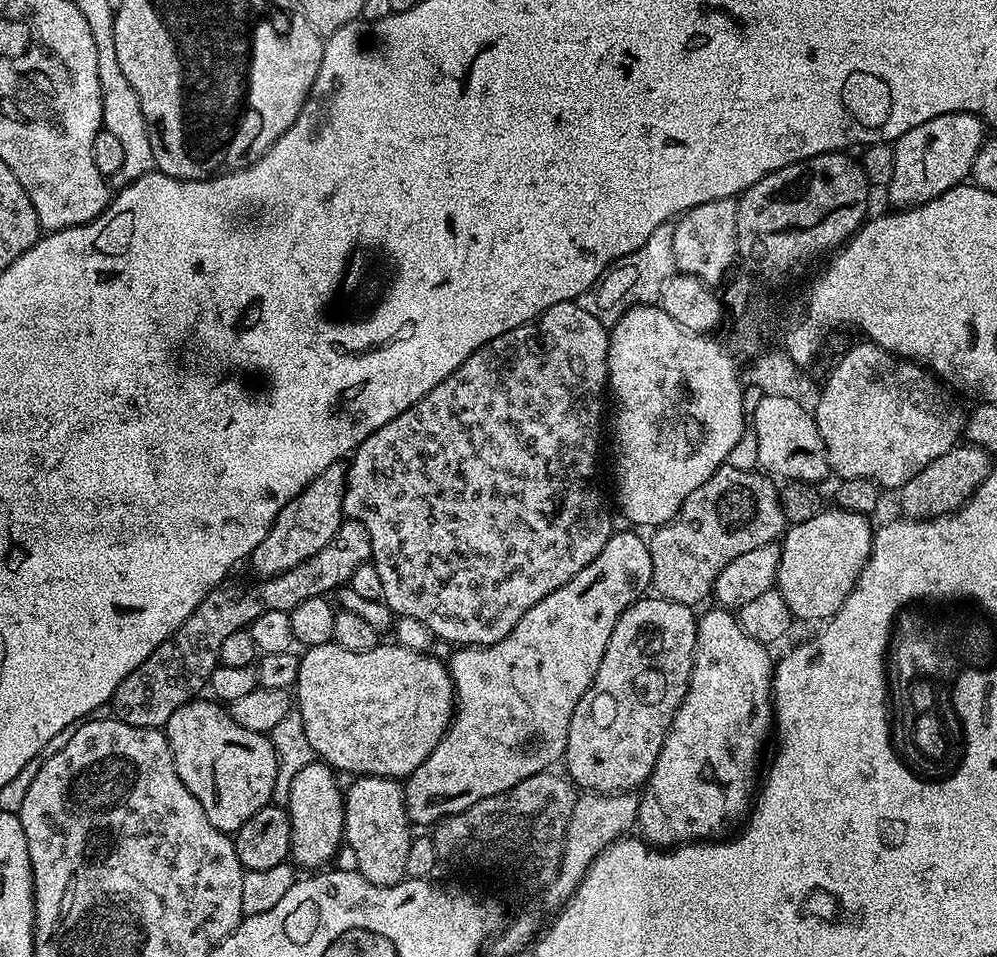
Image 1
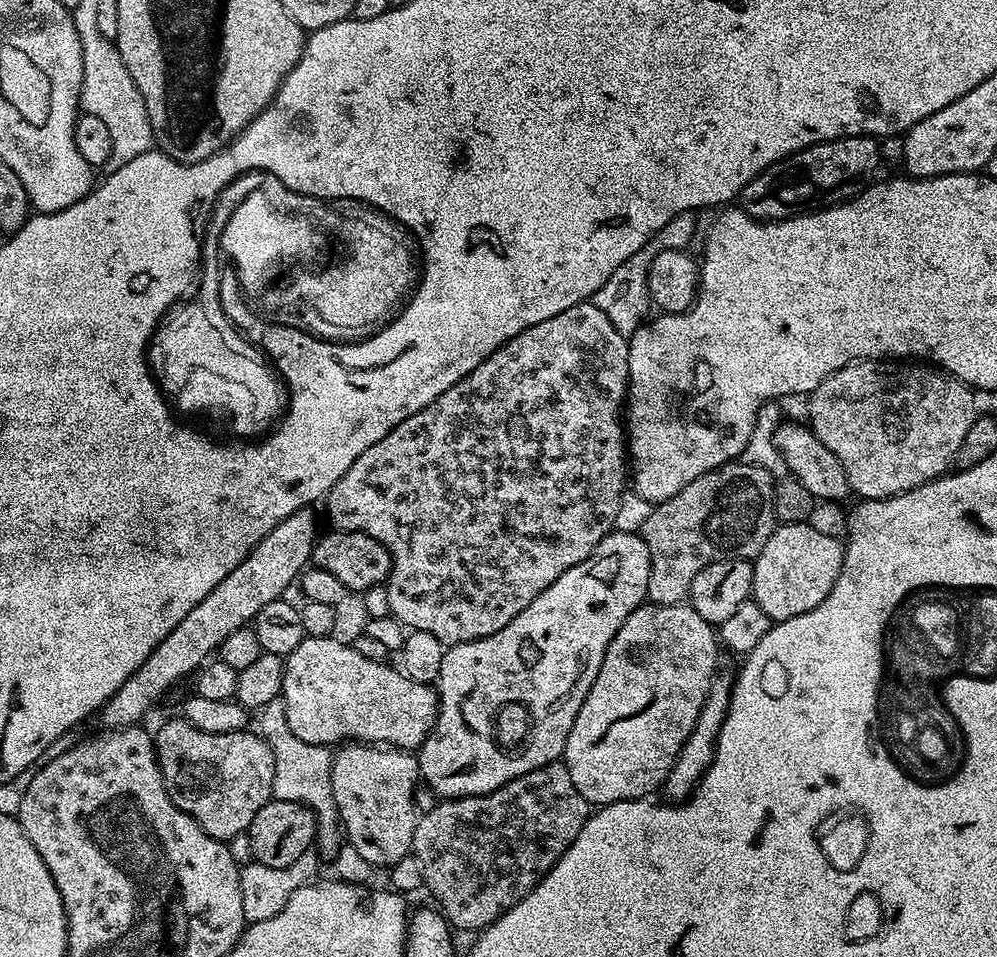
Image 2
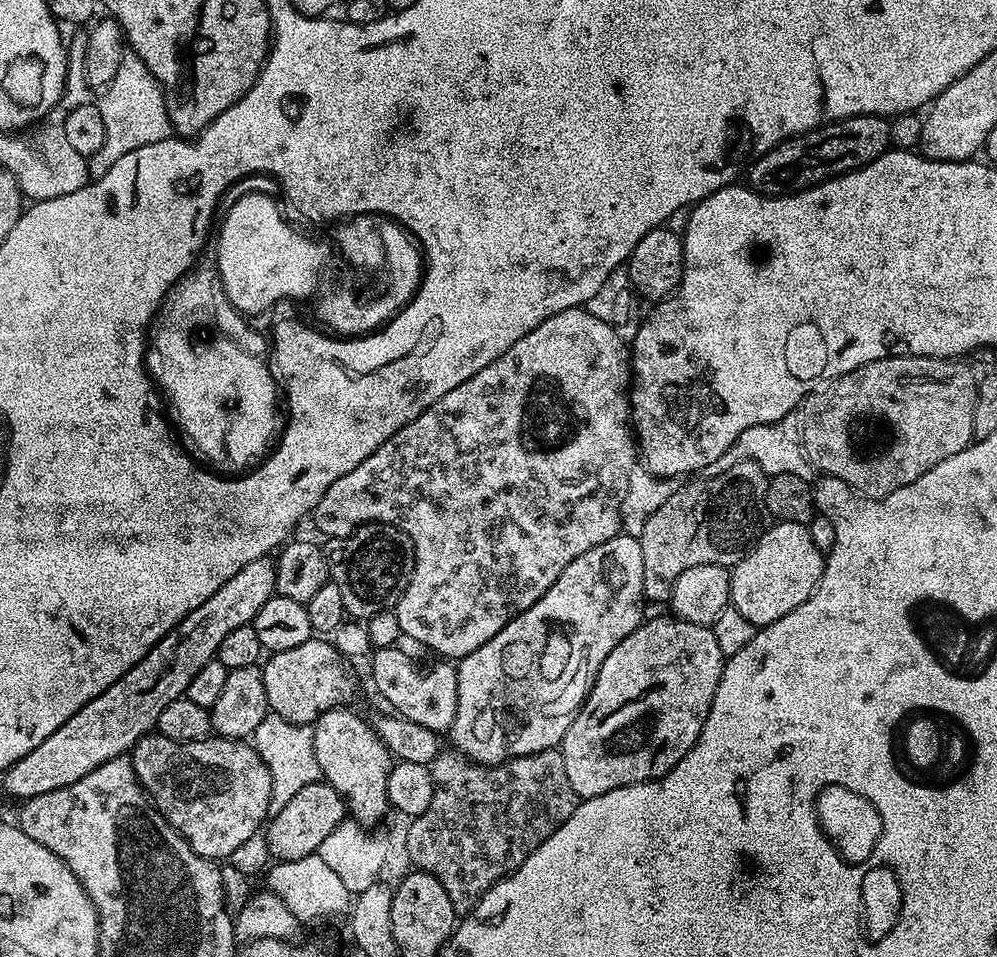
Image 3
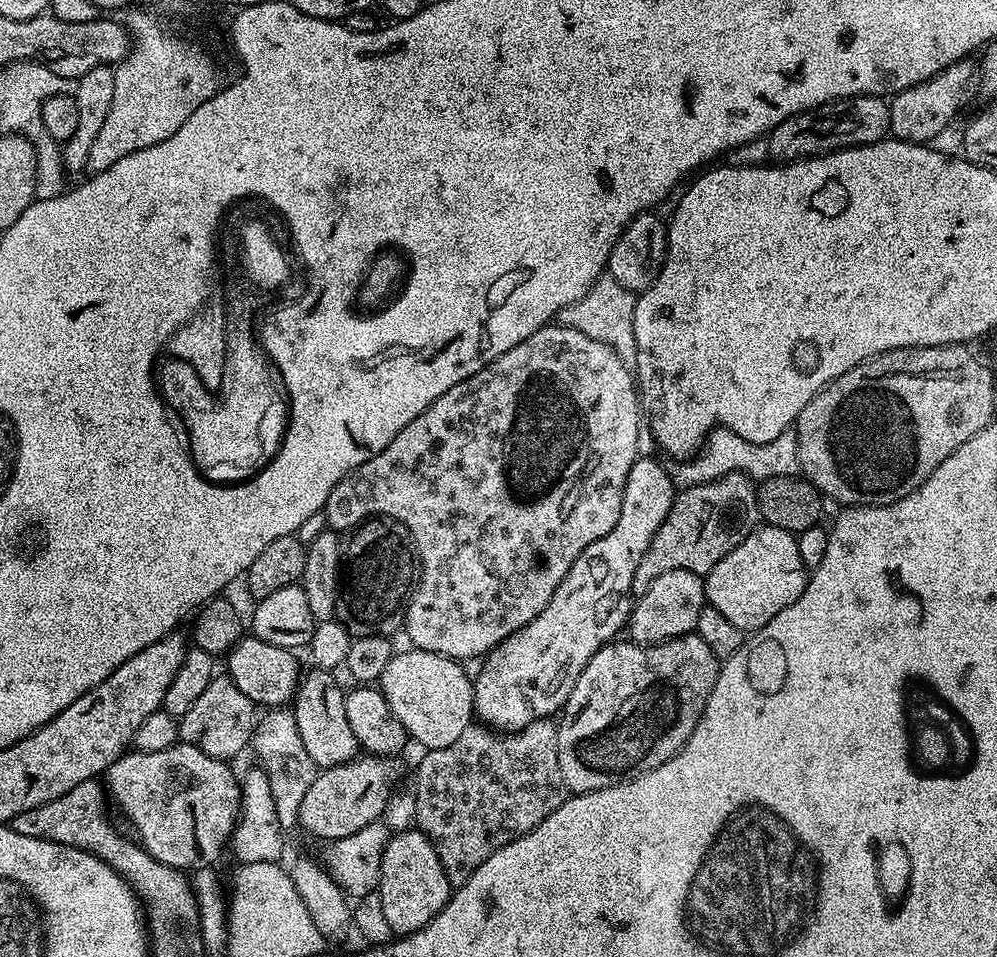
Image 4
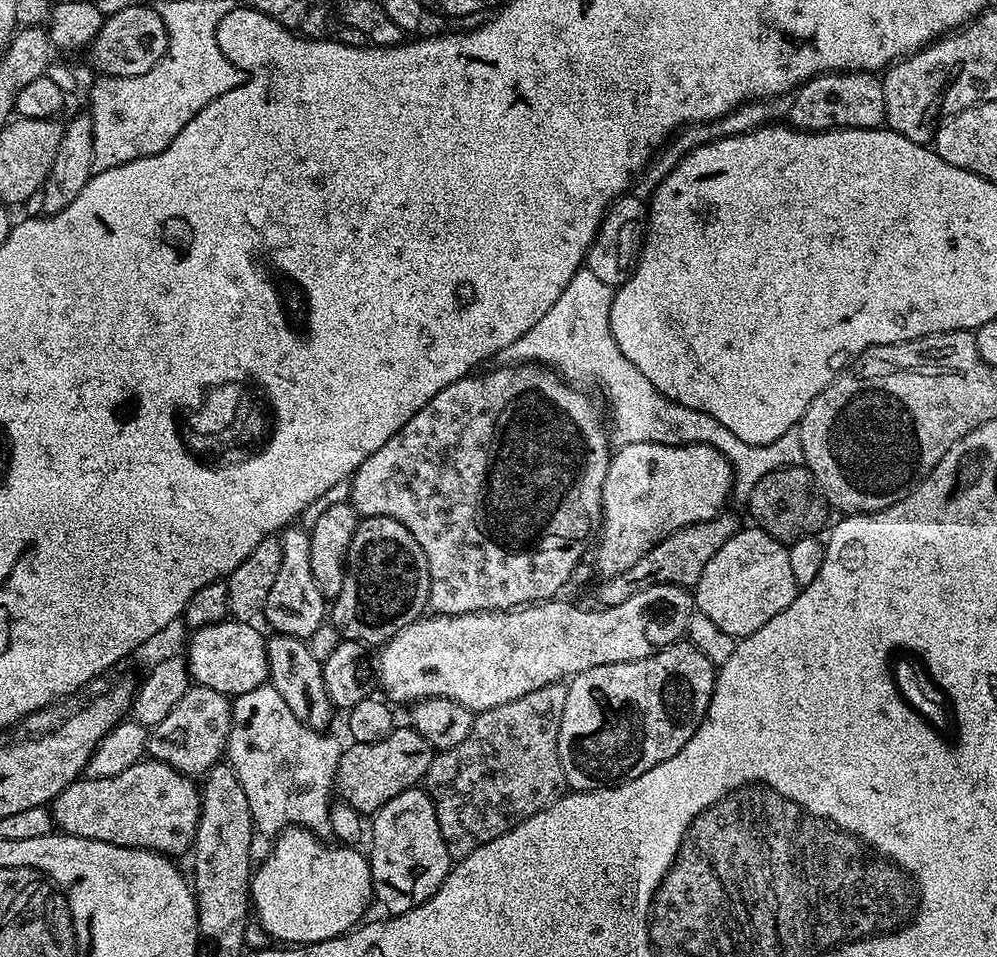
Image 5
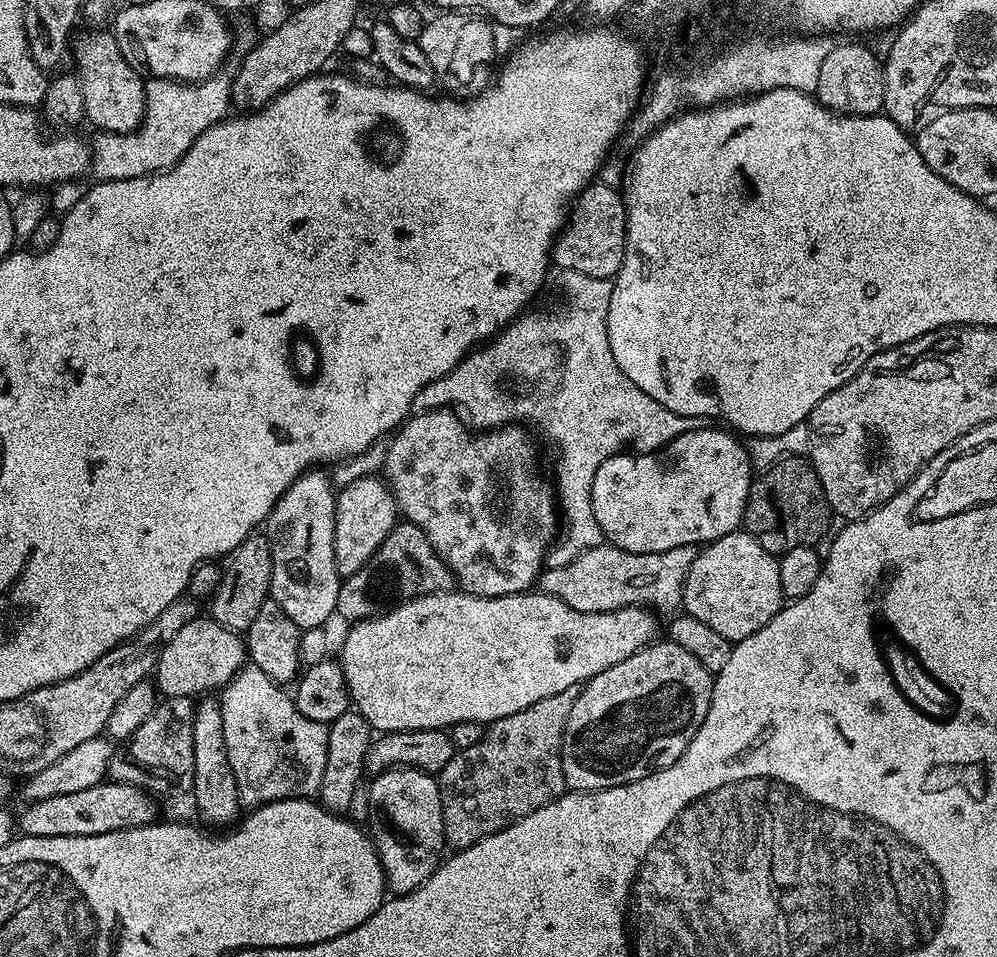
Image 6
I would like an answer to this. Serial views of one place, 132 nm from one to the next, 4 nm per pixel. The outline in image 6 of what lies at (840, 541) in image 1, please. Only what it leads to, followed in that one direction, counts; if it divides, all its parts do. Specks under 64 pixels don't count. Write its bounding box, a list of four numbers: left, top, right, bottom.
[682,530,786,641]

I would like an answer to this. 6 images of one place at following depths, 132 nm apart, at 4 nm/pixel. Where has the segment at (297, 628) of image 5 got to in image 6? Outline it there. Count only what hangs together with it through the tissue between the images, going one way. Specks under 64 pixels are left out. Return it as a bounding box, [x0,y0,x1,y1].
[266,470,342,630]

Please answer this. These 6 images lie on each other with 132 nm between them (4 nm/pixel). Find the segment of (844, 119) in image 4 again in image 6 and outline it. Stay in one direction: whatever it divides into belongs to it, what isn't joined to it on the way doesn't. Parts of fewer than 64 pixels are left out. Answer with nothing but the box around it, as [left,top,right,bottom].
[815,43,884,116]

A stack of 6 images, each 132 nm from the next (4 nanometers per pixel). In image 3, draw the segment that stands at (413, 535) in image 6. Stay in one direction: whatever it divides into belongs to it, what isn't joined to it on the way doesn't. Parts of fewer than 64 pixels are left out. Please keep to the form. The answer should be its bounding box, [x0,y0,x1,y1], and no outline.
[326,524,416,622]

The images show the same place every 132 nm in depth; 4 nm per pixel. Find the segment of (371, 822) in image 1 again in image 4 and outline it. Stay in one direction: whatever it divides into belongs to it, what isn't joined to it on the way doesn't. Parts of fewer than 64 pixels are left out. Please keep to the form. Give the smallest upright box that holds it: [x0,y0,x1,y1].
[294,667,361,770]

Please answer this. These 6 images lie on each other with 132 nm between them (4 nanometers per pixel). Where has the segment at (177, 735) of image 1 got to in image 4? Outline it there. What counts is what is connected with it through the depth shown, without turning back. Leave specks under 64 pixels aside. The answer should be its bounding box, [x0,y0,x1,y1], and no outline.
[106,742,241,870]

